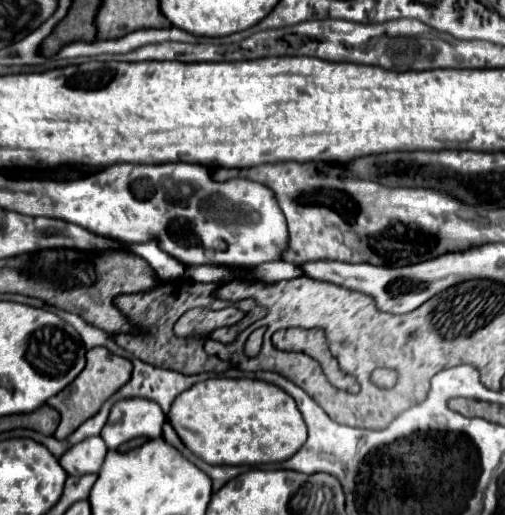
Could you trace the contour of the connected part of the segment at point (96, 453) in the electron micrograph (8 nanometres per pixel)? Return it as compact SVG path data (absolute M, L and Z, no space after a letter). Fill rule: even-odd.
M93 436L85 442L71 446L61 458L59 464L65 468L69 476L83 476L83 474L97 474L103 458L107 454L107 446L101 436Z

